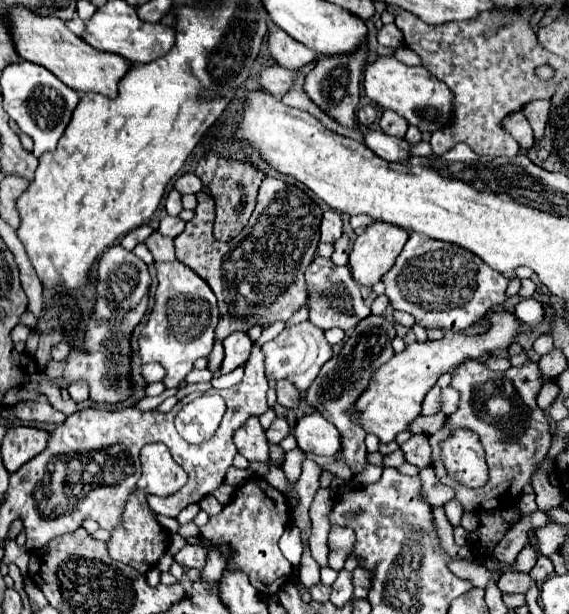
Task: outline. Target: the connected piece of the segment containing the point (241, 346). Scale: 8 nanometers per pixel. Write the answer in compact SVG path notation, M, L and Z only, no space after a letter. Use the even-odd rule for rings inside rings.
M237 331L237 333L231 333L223 341L223 347L225 347L225 359L221 365L221 373L229 373L249 359L253 341L249 339L249 335L245 331Z

